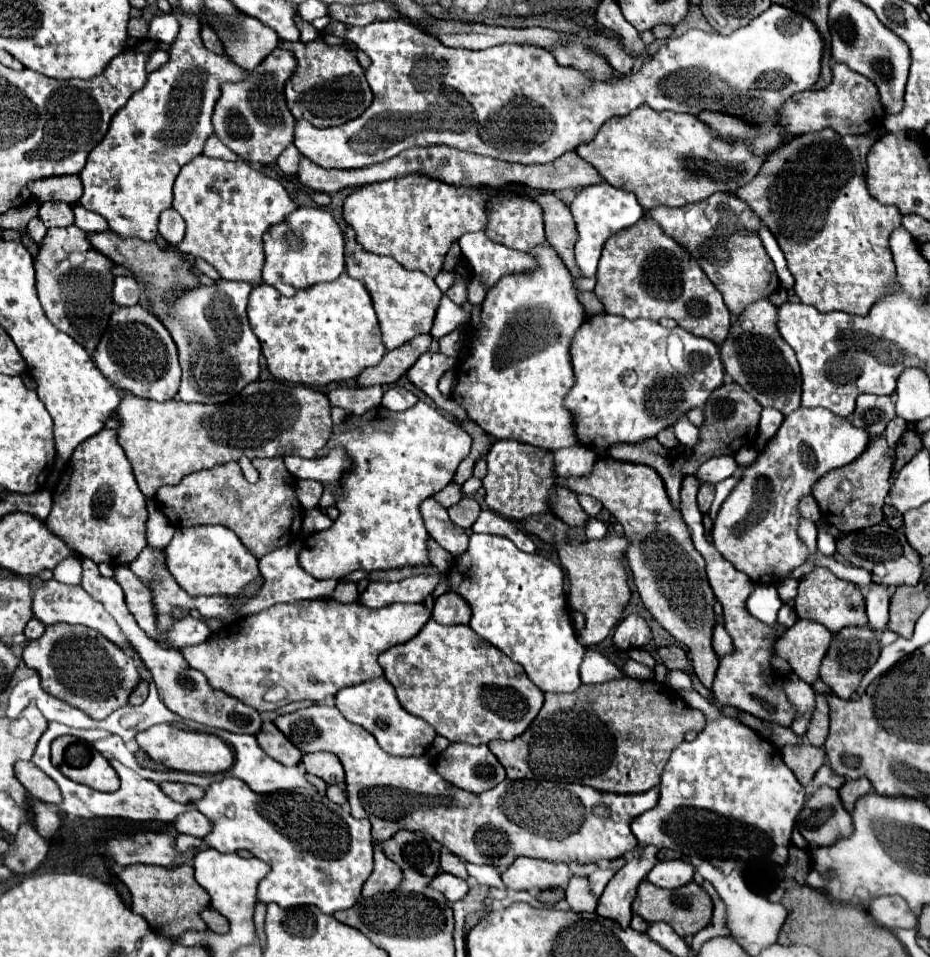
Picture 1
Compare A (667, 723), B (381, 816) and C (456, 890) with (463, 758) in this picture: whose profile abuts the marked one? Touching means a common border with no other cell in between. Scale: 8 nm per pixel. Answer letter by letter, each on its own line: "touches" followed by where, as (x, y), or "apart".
A: touches (497, 759)
B: touches (459, 786)
C: apart

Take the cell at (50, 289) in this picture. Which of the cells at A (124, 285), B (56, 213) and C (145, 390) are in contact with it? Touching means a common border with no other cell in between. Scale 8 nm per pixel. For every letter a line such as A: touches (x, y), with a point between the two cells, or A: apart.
A: touches (112, 292)
B: touches (61, 226)
C: touches (104, 331)

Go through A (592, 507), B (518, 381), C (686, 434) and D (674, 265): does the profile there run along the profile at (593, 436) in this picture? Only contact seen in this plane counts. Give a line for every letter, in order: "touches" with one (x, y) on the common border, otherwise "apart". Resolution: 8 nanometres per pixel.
A: apart
B: touches (573, 384)
C: touches (677, 420)
D: touches (631, 319)

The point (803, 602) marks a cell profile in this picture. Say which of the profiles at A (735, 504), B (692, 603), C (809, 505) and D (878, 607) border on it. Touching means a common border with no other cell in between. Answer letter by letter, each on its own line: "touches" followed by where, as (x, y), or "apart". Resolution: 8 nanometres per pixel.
A: touches (840, 578)
B: apart
C: apart
D: touches (865, 608)

